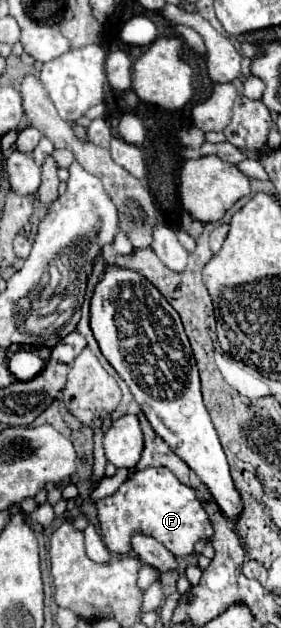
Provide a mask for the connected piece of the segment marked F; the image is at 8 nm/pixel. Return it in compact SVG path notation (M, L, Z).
M146 467L130 475L120 489L104 499L96 501L100 535L106 549L112 555L130 555L130 535L142 531L142 535L154 535L176 557L196 555L196 543L212 541L214 529L204 503L198 499L190 485L184 485L168 467Z

